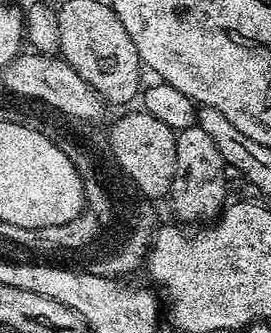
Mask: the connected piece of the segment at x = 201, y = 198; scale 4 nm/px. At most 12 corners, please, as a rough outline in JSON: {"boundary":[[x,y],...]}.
{"boundary":[[196,124],[177,133],[168,200],[181,223],[221,216],[219,147]]}

